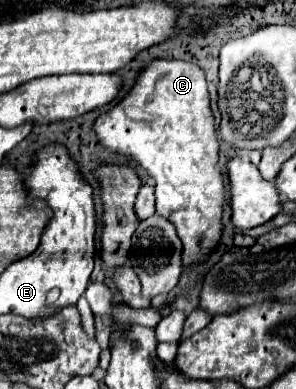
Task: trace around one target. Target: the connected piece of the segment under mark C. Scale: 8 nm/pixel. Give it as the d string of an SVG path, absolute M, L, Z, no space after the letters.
M151 60L151 64L137 76L129 94L93 122L93 130L99 144L115 154L129 158L131 162L141 166L149 174L149 178L153 178L155 212L177 228L177 234L183 242L183 264L191 266L203 262L205 256L221 240L221 212L225 200L223 174L217 166L219 138L213 126L213 112L209 108L209 92L203 70L197 64L185 60Z

